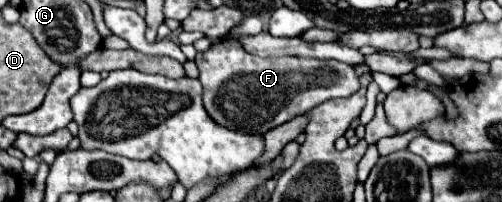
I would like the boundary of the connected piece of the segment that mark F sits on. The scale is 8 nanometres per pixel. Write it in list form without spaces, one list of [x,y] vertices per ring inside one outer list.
[[[221,40],[211,46],[207,52],[199,52],[195,58],[199,68],[199,80],[203,86],[203,106],[207,114],[219,124],[229,130],[241,134],[265,134],[271,128],[285,124],[287,120],[305,114],[307,110],[319,106],[329,98],[347,98],[355,94],[361,84],[355,68],[337,60],[307,60],[307,58],[261,58],[253,56],[243,50],[237,40]]]

